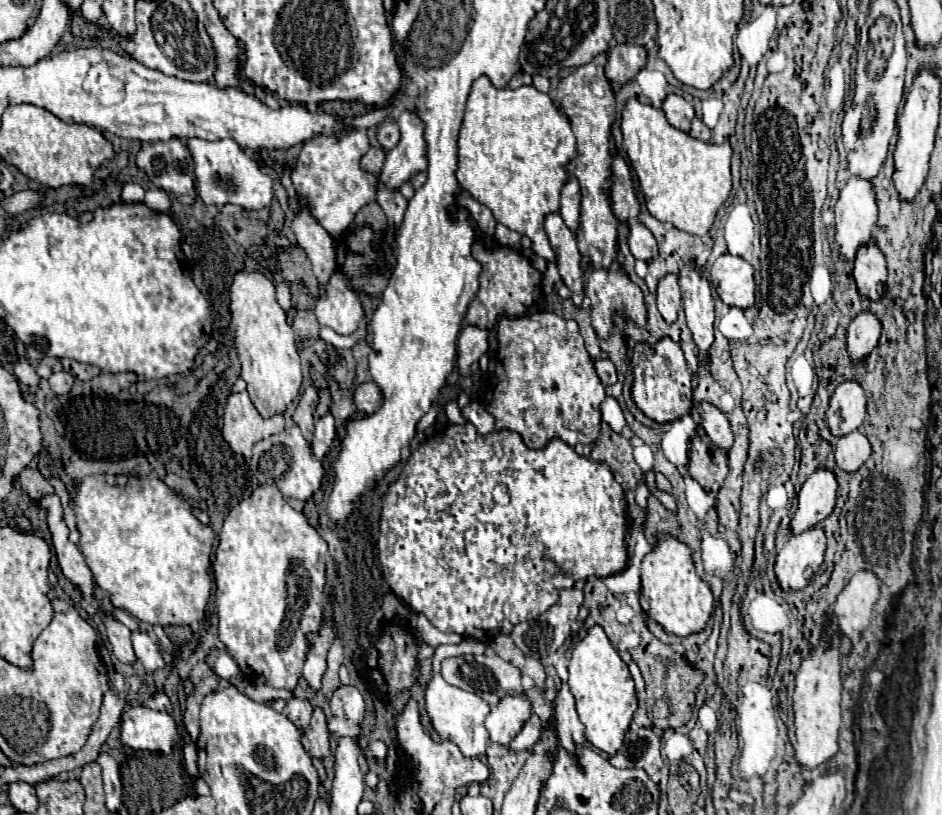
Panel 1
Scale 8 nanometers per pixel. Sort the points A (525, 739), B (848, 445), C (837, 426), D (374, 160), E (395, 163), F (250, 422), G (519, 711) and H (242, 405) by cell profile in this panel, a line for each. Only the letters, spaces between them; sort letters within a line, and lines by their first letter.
A
B
C
D
E
F H
G

